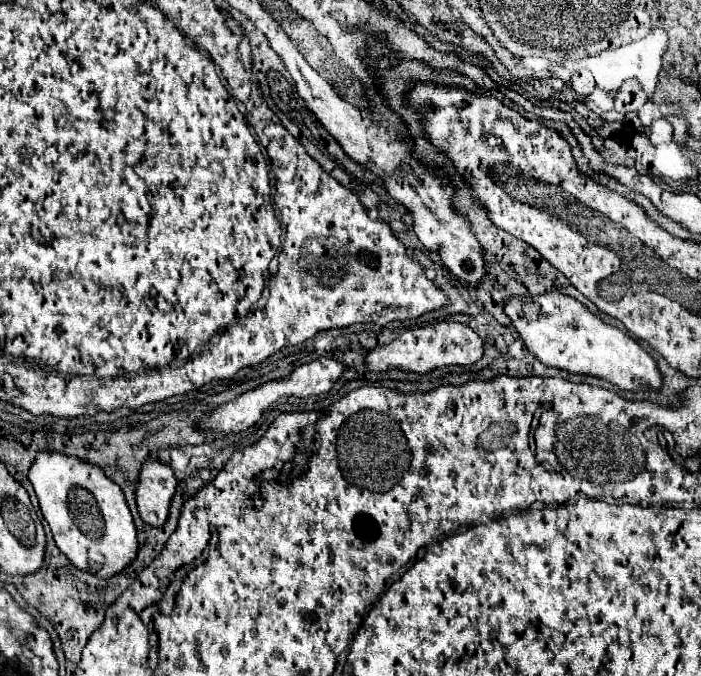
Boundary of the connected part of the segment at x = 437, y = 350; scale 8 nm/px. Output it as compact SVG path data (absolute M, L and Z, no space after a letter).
M439 322L439 324L415 328L415 330L405 330L393 342L371 348L369 354L365 356L365 368L375 374L387 372L391 368L403 370L403 372L427 374L441 366L453 366L453 364L471 366L477 360L481 360L483 352L485 352L485 342L469 326L457 324L457 322Z

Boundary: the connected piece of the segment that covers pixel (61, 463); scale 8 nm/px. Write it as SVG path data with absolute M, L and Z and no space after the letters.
M39 452L29 470L29 482L33 484L41 512L51 526L57 548L75 568L107 580L133 562L139 550L133 516L123 490L111 482L101 468L75 456Z

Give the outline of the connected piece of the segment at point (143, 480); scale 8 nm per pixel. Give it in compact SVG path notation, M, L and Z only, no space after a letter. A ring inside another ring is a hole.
M147 460L143 464L137 486L137 508L147 524L163 526L167 522L175 488L177 480L167 464L159 460Z

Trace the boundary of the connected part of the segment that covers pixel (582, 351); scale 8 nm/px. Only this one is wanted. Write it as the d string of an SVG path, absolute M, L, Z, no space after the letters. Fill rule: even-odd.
M549 292L535 296L531 302L535 306L531 314L523 310L523 300L519 298L511 298L505 306L505 312L513 320L527 350L535 354L543 364L567 370L571 374L603 378L621 390L639 392L649 388L663 388L663 376L655 358L635 338L627 336L611 324L605 324L575 298L561 292Z

